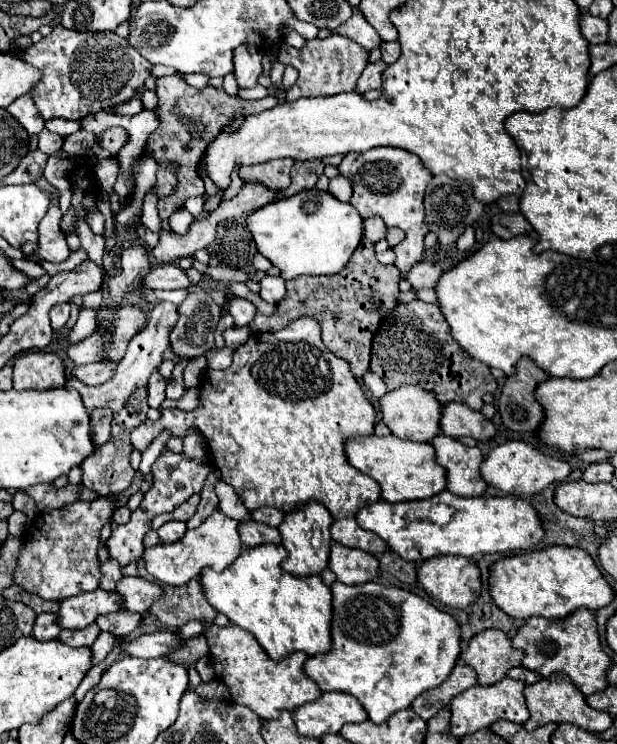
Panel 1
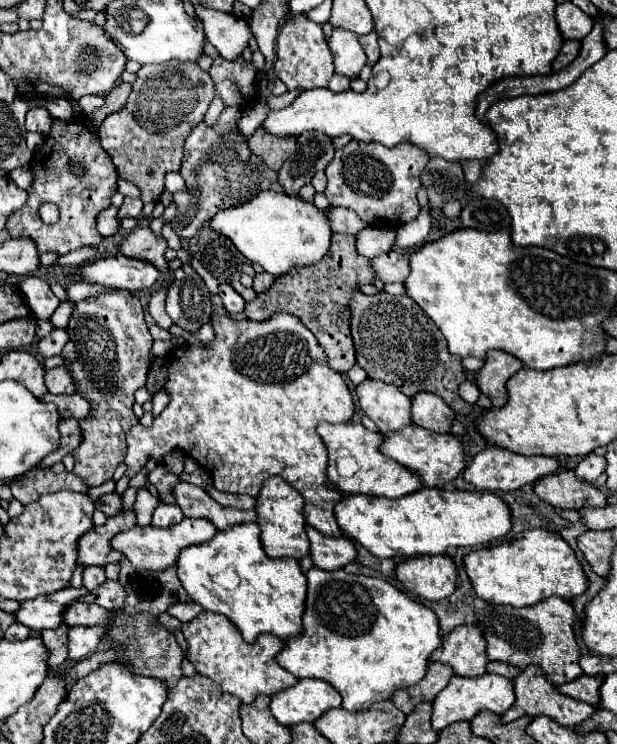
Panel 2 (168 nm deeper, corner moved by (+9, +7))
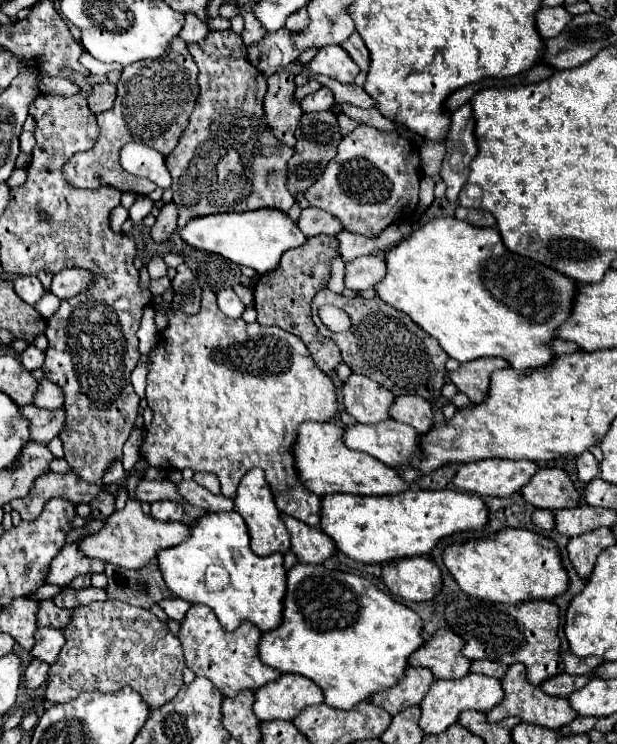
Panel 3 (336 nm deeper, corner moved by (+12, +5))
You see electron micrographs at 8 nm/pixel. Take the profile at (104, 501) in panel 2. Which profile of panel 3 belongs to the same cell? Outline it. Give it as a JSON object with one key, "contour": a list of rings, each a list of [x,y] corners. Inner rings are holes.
{"contour":[[[142,458],[135,464],[136,474],[130,476],[127,480],[129,498],[126,506],[124,506],[124,510],[116,510],[114,512],[114,496],[110,492],[106,492],[106,490],[100,490],[100,494],[90,502],[90,506],[92,506],[92,518],[106,520],[106,526],[100,532],[96,532],[96,534],[92,534],[92,536],[88,536],[88,538],[82,540],[80,550],[86,556],[100,558],[104,562],[136,570],[140,566],[148,566],[148,562],[152,562],[160,550],[172,548],[172,546],[184,542],[184,538],[188,538],[190,526],[186,522],[182,522],[182,520],[178,520],[178,522],[160,522],[160,520],[154,520],[154,518],[150,518],[150,516],[146,516],[142,512],[140,500],[136,498],[134,491],[138,482],[143,478],[143,472],[147,467],[146,461],[142,460]]]}

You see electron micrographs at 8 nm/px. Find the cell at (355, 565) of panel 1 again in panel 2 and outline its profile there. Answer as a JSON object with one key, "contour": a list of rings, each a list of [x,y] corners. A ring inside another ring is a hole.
{"contour":[[[305,526],[305,532],[307,532],[309,542],[311,542],[309,556],[317,568],[337,570],[337,568],[343,568],[345,564],[355,560],[355,556],[357,556],[355,546],[345,536],[333,536],[331,538],[331,536],[317,532],[311,526]]]}

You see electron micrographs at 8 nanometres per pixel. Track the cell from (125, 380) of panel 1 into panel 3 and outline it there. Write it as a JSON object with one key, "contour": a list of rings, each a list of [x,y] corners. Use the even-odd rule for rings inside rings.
{"contour":[[[22,406],[20,408],[24,418],[28,418],[30,432],[32,432],[32,440],[48,444],[54,436],[60,434],[60,430],[64,428],[64,408],[60,410],[40,410],[38,406]]]}

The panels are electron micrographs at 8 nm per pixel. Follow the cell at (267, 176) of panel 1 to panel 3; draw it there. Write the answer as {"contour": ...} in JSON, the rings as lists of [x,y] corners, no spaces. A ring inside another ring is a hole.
{"contour":[[[284,70],[268,78],[268,92],[264,98],[266,122],[284,146],[294,146],[294,132],[302,116],[302,108],[292,102],[294,88],[294,76]]]}

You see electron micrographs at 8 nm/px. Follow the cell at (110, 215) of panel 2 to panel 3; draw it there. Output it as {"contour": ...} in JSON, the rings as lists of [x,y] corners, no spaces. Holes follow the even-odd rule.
{"contour":[[[116,206],[112,212],[110,212],[110,228],[120,232],[120,226],[124,224],[124,220],[128,218],[128,210],[124,206]]]}

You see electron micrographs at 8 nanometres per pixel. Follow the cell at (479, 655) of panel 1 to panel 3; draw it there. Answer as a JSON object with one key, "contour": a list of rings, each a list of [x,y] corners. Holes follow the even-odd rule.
{"contour":[[[450,628],[438,630],[432,640],[428,640],[412,658],[408,658],[410,666],[426,666],[434,672],[436,678],[454,680],[462,678],[470,672],[472,660],[464,658],[462,654],[464,640]]]}

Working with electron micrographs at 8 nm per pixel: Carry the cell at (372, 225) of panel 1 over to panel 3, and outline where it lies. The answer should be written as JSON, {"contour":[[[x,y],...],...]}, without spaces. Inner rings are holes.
{"contour":[[[304,208],[300,218],[298,218],[298,226],[302,226],[304,234],[308,238],[316,236],[316,234],[332,234],[336,236],[338,230],[342,230],[340,226],[340,220],[338,218],[332,218],[332,214],[320,210],[320,208]]]}

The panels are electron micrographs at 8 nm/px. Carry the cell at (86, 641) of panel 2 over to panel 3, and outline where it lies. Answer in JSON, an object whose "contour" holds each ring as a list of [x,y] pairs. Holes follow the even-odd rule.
{"contour":[[[40,628],[36,632],[36,644],[32,648],[32,656],[52,664],[60,656],[62,648],[64,648],[64,632],[60,628]]]}

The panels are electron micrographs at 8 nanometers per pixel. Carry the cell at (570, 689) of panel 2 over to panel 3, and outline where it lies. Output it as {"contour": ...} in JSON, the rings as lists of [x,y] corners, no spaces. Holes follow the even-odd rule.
{"contour":[[[558,674],[556,678],[550,678],[542,684],[542,690],[546,694],[552,694],[552,696],[560,696],[560,698],[568,698],[572,692],[578,690],[578,684],[576,684],[576,676],[570,676],[570,674]]]}

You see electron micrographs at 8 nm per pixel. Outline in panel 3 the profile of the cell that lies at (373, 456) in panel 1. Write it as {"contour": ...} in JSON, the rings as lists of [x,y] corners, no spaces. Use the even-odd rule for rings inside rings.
{"contour":[[[334,422],[300,424],[294,446],[294,462],[308,490],[312,490],[318,496],[328,496],[338,492],[360,494],[360,496],[392,496],[410,488],[410,484],[404,482],[396,470],[384,466],[384,462],[344,446],[340,434],[344,434],[344,428]]]}

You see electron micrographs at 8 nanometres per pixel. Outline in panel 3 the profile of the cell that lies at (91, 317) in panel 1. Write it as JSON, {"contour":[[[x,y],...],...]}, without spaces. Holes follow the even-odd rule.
{"contour":[[[34,344],[32,346],[28,346],[24,352],[22,352],[22,358],[20,358],[20,362],[22,362],[22,366],[26,368],[26,370],[36,370],[36,368],[42,368],[42,364],[44,364],[44,354],[46,354],[46,350],[40,350],[40,348],[36,348]]]}

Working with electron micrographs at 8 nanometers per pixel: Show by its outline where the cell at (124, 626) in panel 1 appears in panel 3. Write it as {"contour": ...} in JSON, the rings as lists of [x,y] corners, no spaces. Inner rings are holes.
{"contour":[[[44,600],[44,602],[40,602],[40,610],[38,610],[36,618],[38,618],[38,628],[44,628],[44,626],[64,628],[64,626],[68,626],[68,622],[72,618],[72,610],[58,608],[58,606],[54,606],[52,600]]]}

